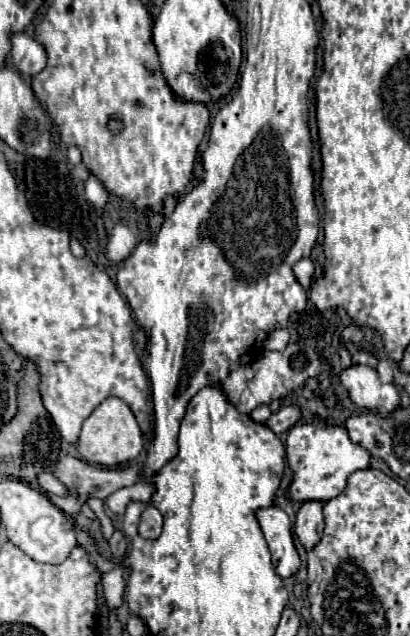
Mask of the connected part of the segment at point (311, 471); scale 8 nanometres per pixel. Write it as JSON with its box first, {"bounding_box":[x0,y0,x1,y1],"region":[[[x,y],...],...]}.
{"bounding_box":[287,424,369,500],"region":[[[297,424],[287,436],[287,460],[293,470],[291,496],[293,500],[331,500],[343,492],[347,484],[347,474],[355,470],[369,468],[369,452],[359,444],[353,444],[341,426],[313,426]]]}

